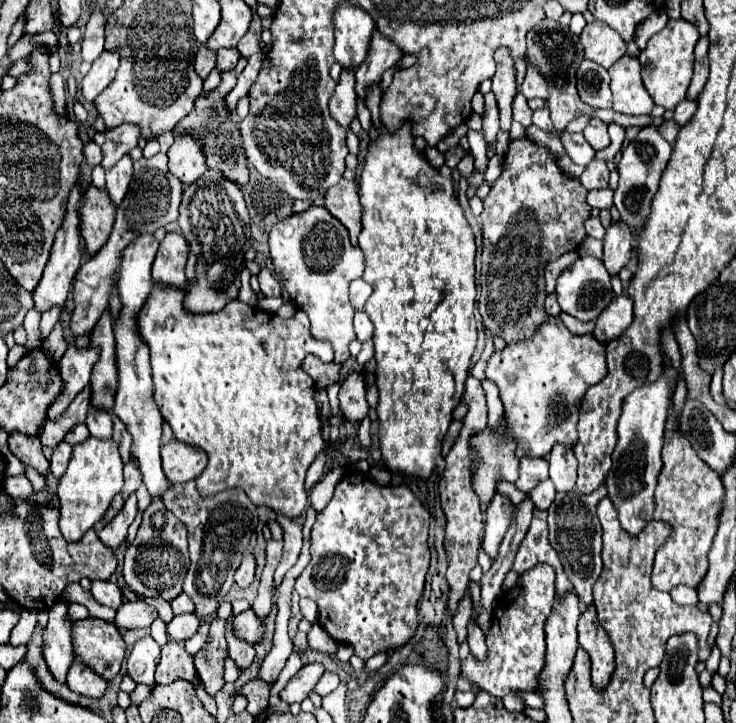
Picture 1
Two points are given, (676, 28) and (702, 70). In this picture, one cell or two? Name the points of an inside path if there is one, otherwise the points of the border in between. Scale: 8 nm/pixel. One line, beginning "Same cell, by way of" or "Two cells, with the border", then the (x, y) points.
Two cells, with the border (686, 98), (689, 85), (691, 84), (691, 79), (694, 75), (694, 50), (696, 44), (698, 43), (698, 40), (700, 39), (700, 36)

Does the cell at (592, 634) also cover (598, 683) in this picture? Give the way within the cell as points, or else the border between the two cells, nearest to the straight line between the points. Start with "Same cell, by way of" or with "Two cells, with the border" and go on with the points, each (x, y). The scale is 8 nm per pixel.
Same cell, by way of (598, 663), (602, 673)

